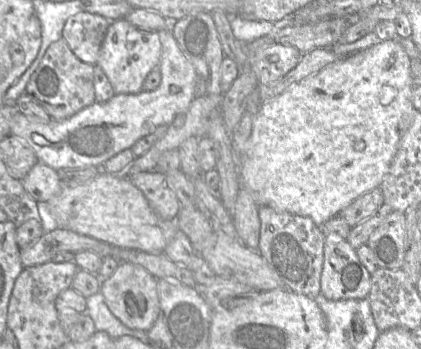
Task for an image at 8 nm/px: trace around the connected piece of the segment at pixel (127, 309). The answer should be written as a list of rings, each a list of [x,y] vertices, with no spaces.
[[[120,262],[111,276],[101,279],[100,292],[114,316],[130,329],[148,331],[158,318],[157,278],[140,265]]]

